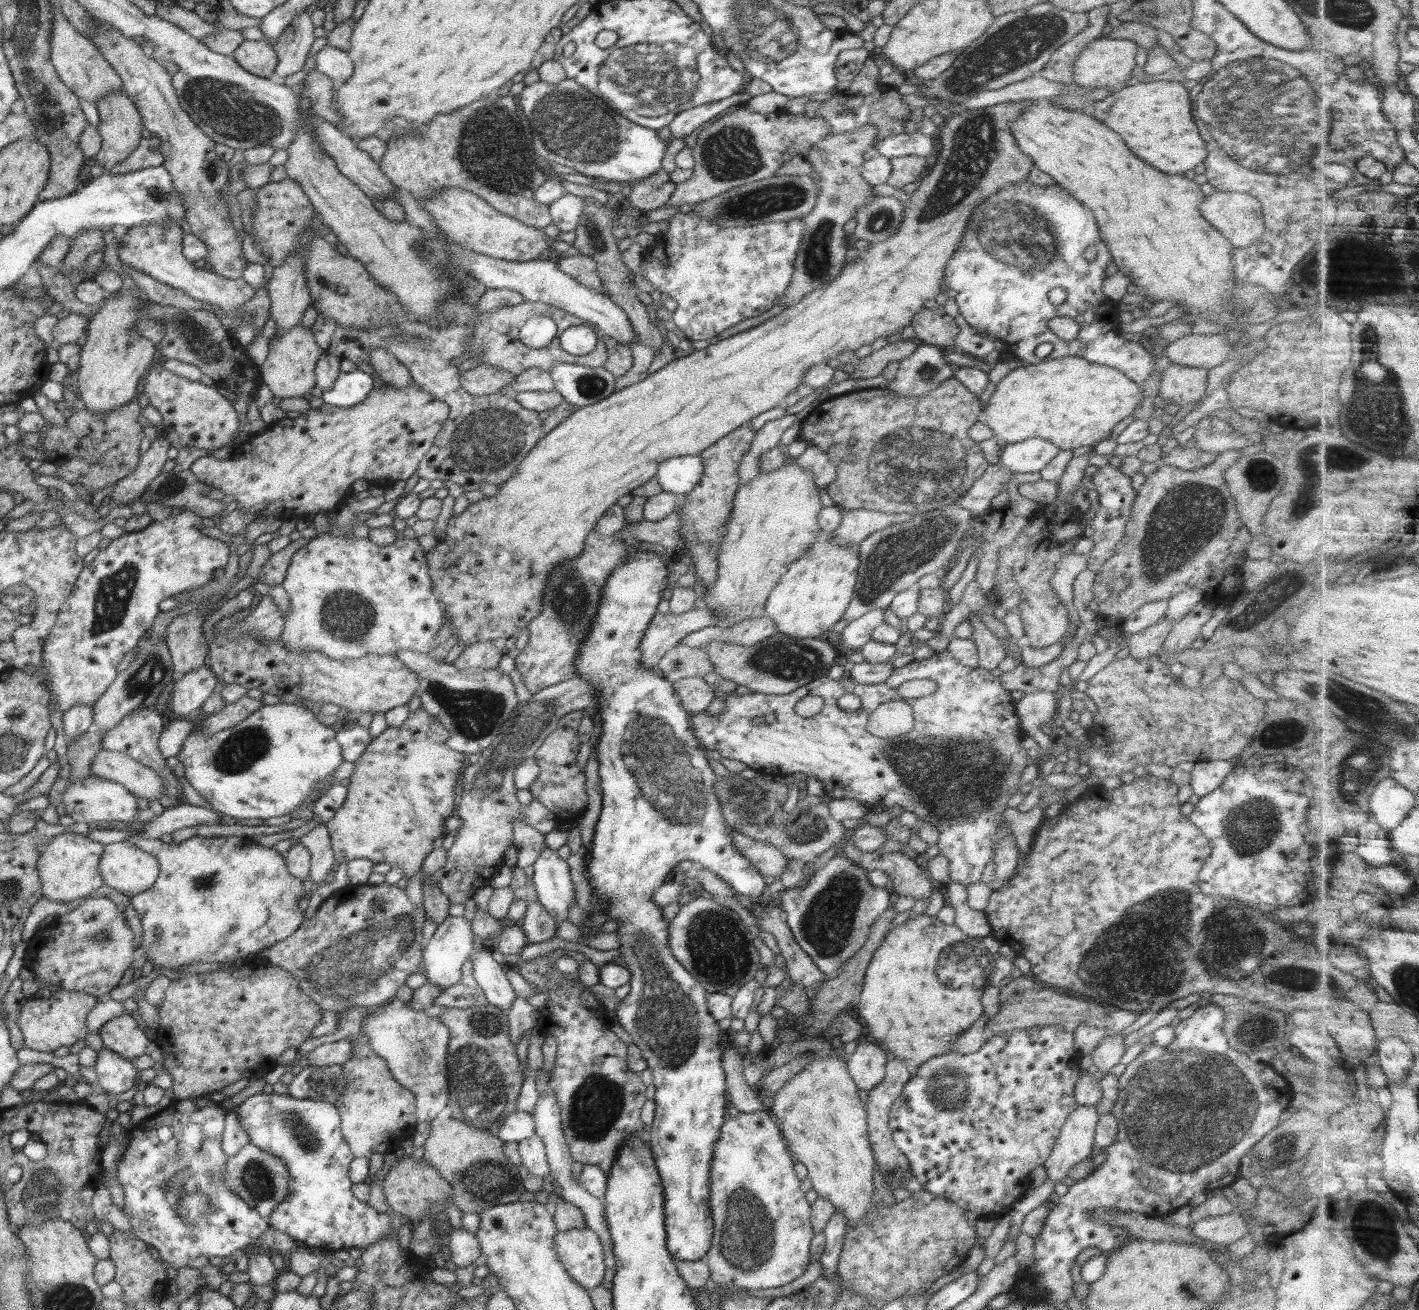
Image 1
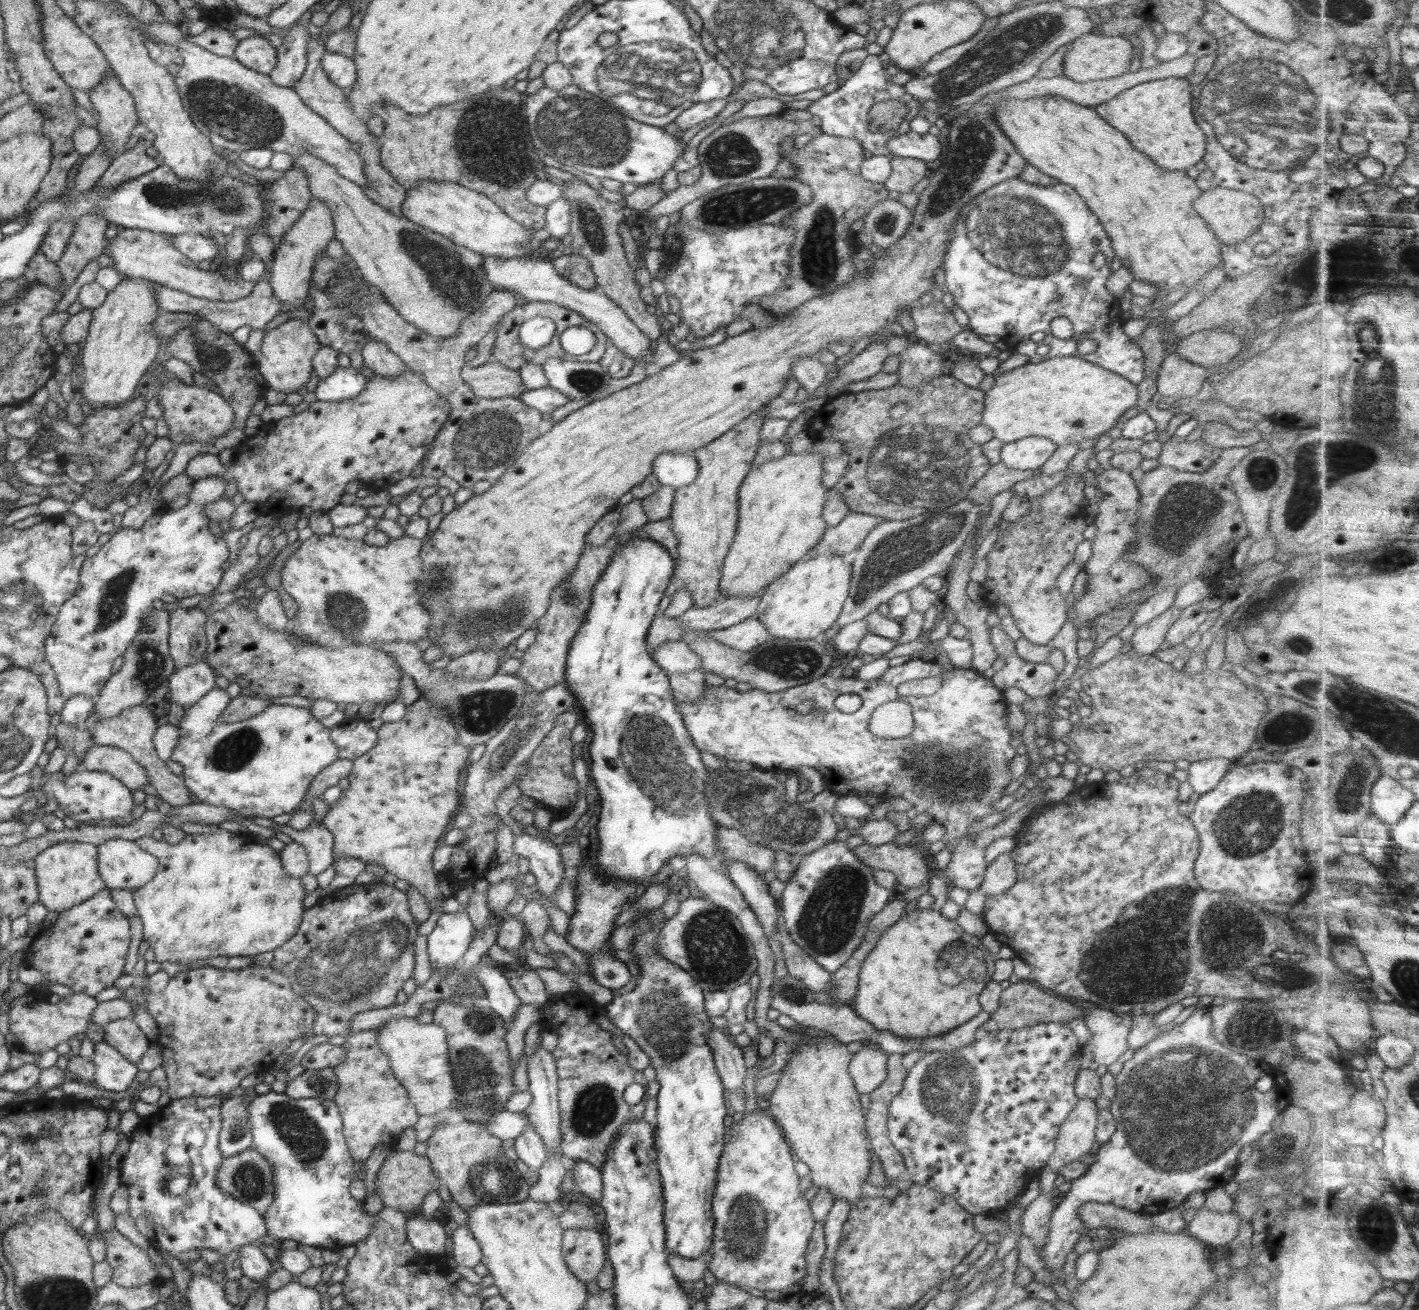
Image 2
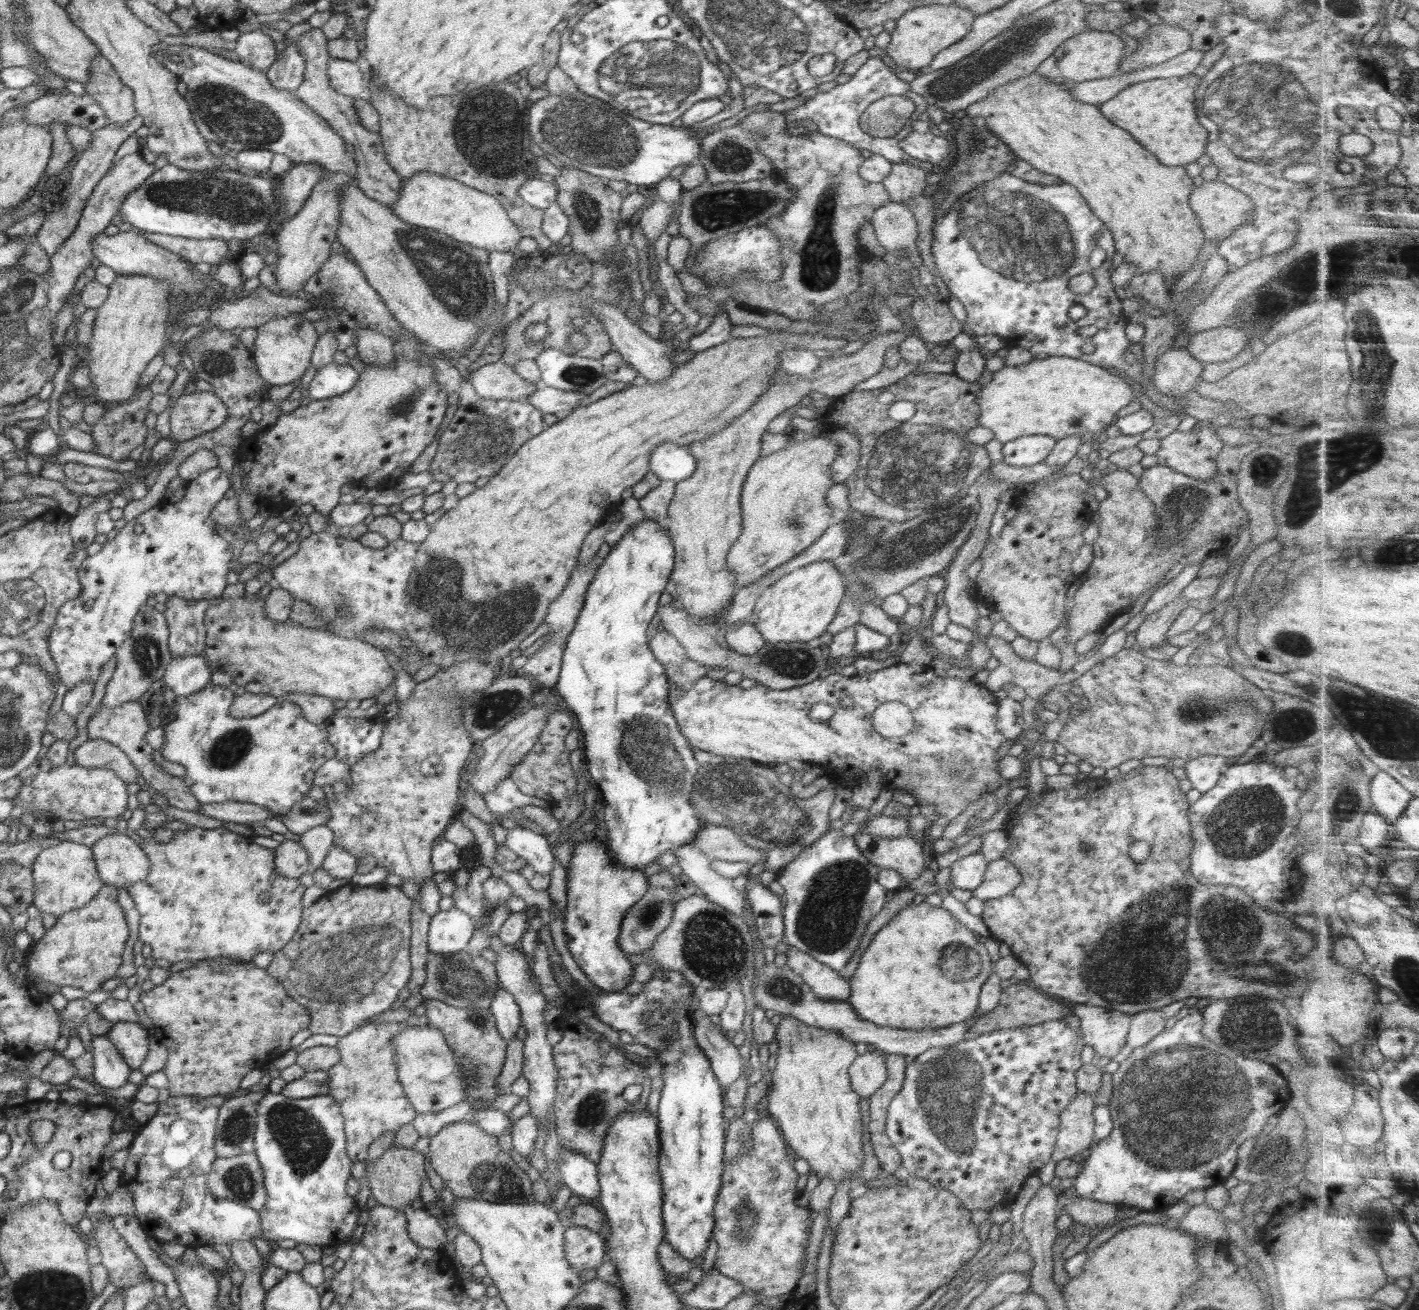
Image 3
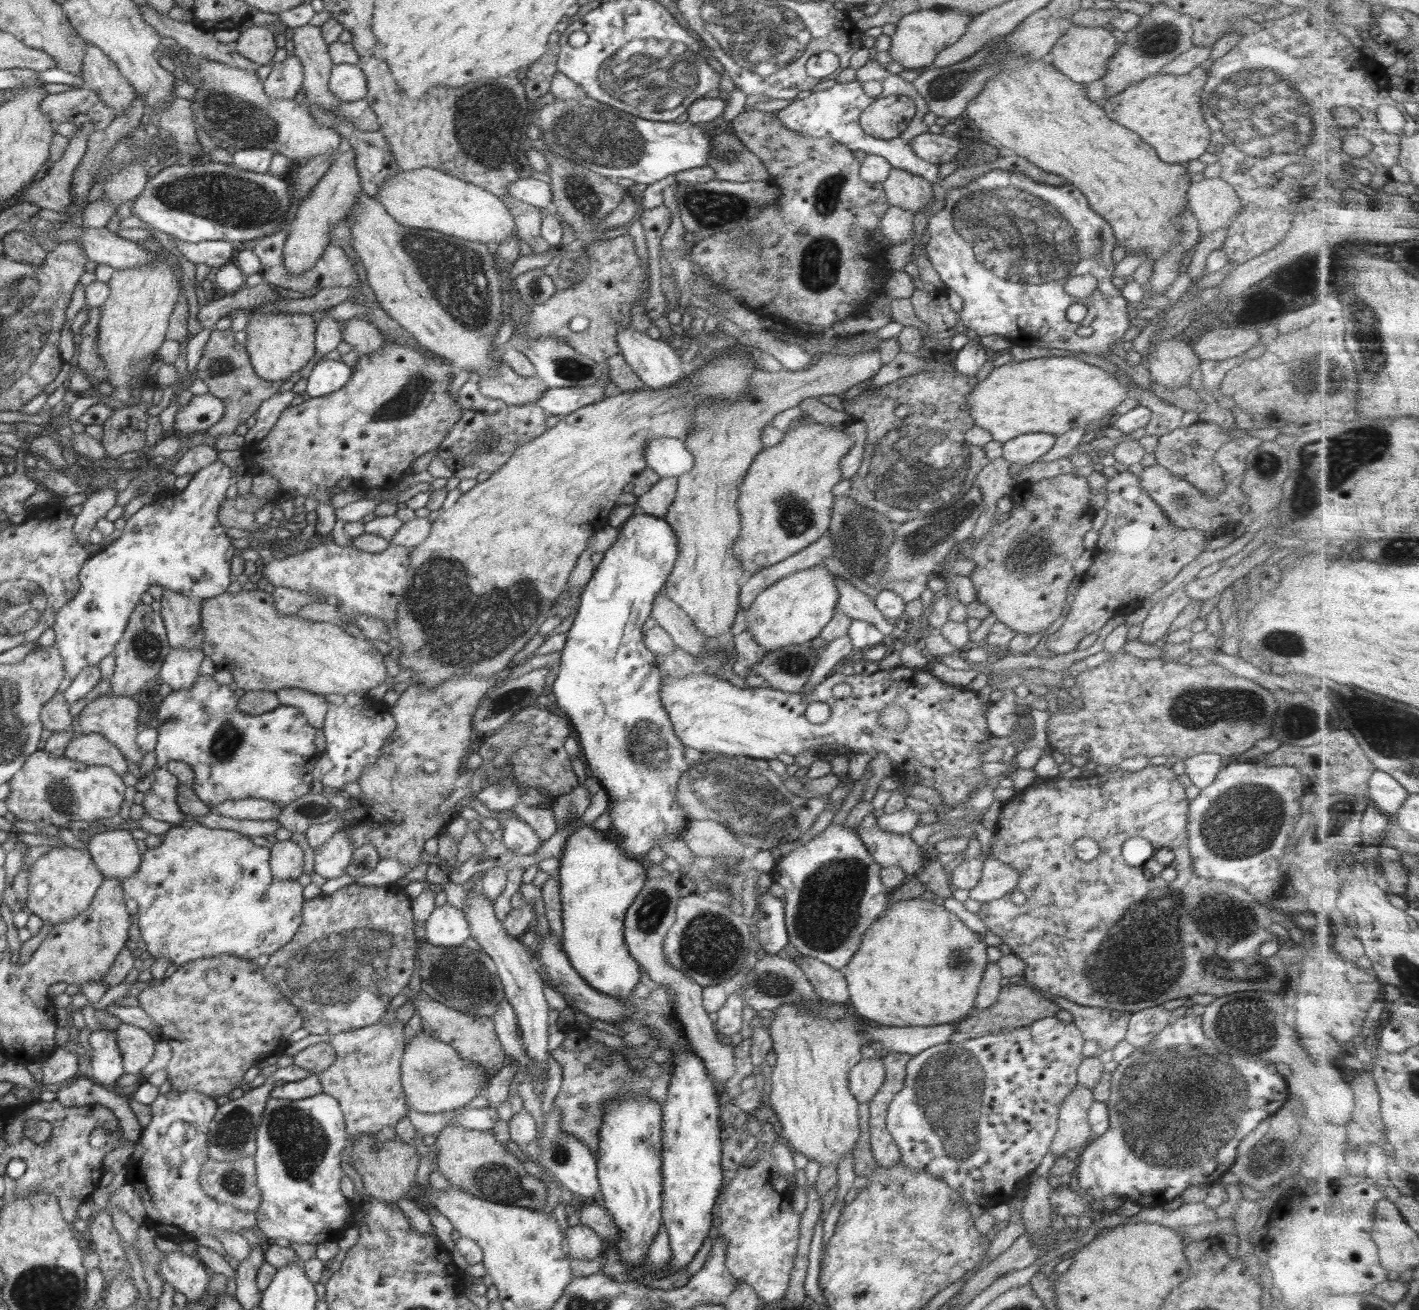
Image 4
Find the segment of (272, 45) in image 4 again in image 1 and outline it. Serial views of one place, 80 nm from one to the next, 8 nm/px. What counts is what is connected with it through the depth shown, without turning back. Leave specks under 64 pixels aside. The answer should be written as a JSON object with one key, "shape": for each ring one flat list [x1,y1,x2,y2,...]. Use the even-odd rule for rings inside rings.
{"shape":[[244,39,244,42,241,42,233,52,233,57,237,63,240,63,240,66,244,67,244,70,264,78,272,78,278,64,276,51,263,39]]}

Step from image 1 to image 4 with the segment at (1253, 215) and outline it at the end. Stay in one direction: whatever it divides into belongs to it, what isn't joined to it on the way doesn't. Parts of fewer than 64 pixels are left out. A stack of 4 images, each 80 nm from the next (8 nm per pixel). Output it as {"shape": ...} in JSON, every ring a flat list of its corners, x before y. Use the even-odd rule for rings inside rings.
{"shape":[[1220,177,1191,183,1187,200,1190,211,1199,222,1202,238,1215,230,1228,228,1232,217,1242,207,1240,197,1230,183]]}

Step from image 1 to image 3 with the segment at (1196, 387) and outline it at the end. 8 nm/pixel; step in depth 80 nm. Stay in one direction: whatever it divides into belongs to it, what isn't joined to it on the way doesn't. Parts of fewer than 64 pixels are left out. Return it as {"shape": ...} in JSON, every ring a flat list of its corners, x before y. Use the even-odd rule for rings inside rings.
{"shape":[[1172,346,1156,359,1152,384,1162,395,1166,394,1166,396,1180,398,1180,396,1184,396,1188,391,1196,390,1196,386,1202,380,1200,377,1202,369,1203,363,1196,360,1188,352,1188,349]]}

